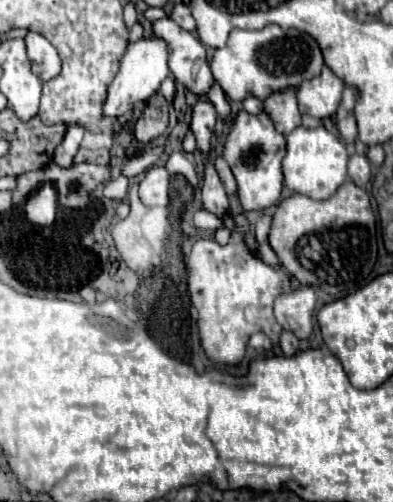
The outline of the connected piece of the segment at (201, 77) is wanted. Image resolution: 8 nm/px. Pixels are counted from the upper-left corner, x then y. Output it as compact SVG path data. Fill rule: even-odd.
M170 18L156 20L154 34L164 38L170 46L168 66L176 82L184 84L192 94L208 94L210 86L214 84L214 76L206 60L206 46L198 40L198 36L180 28Z

